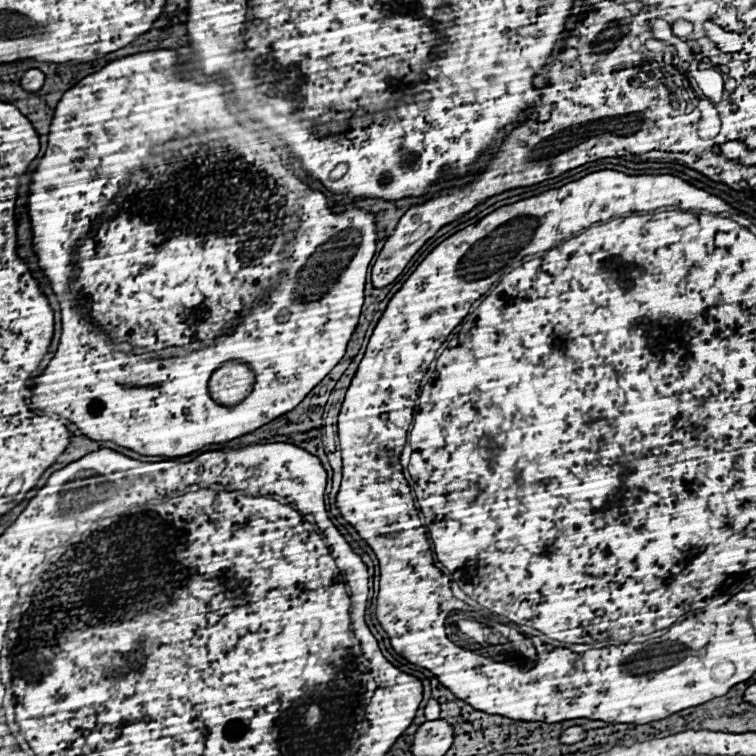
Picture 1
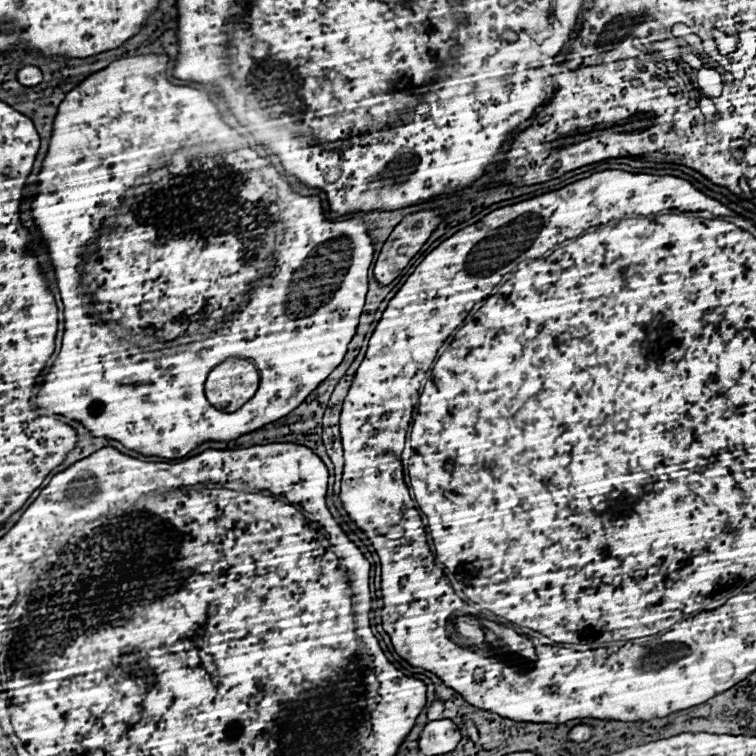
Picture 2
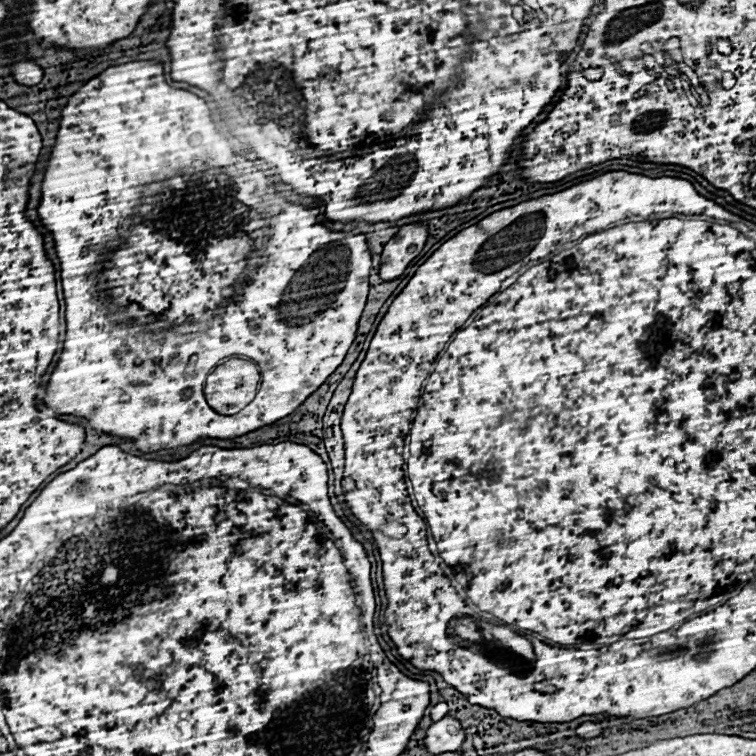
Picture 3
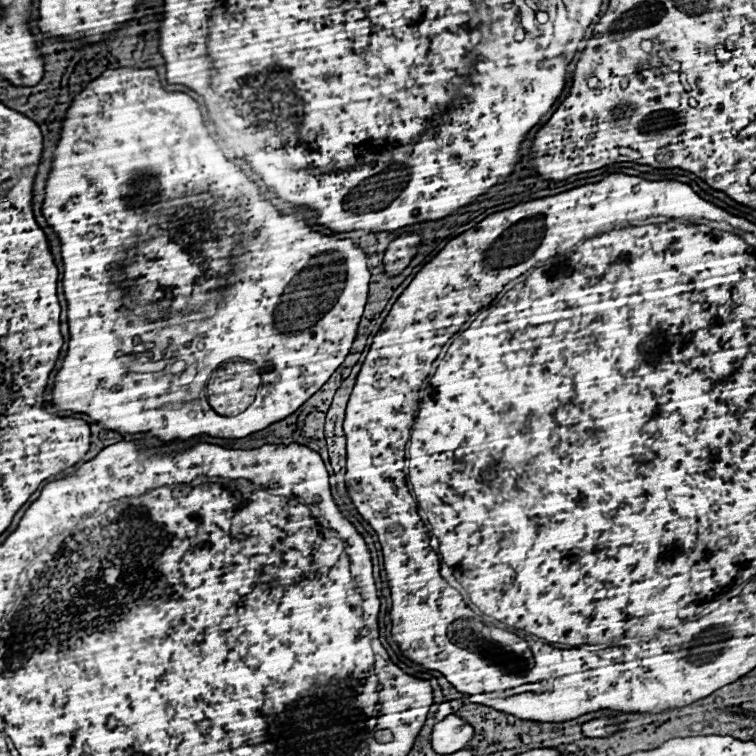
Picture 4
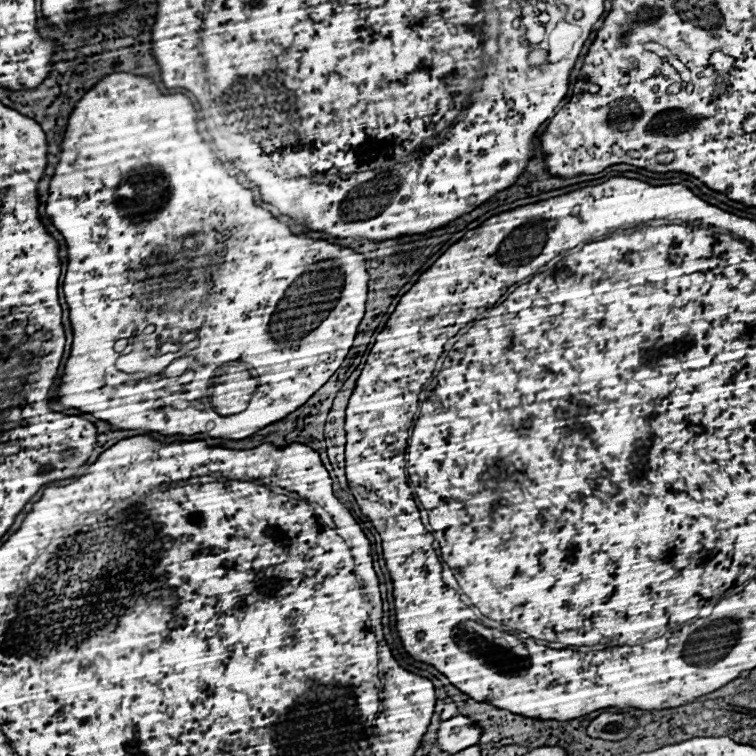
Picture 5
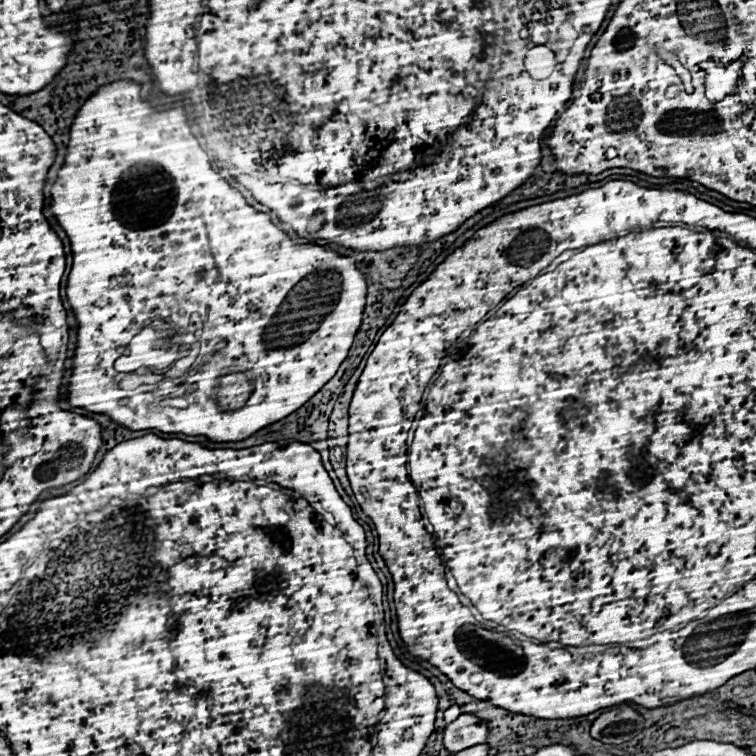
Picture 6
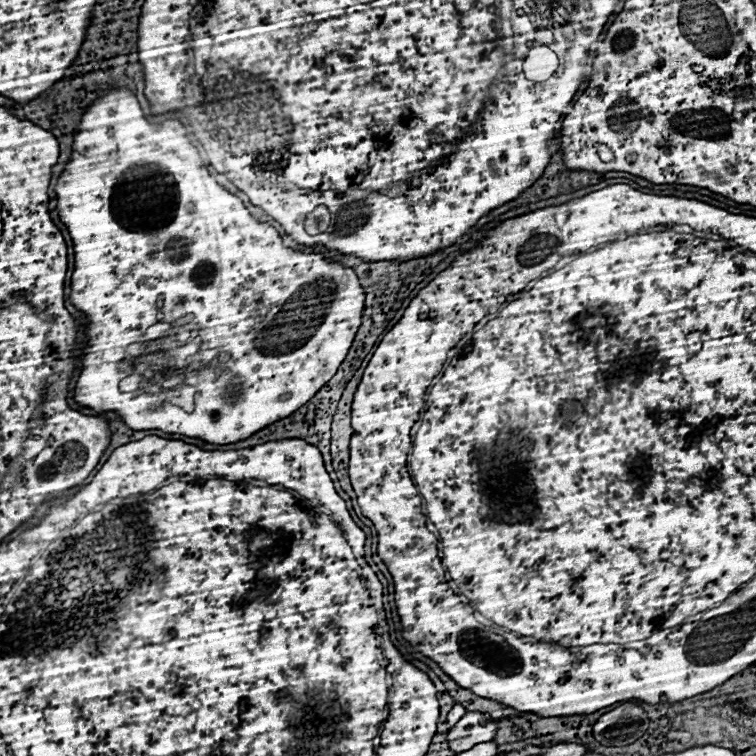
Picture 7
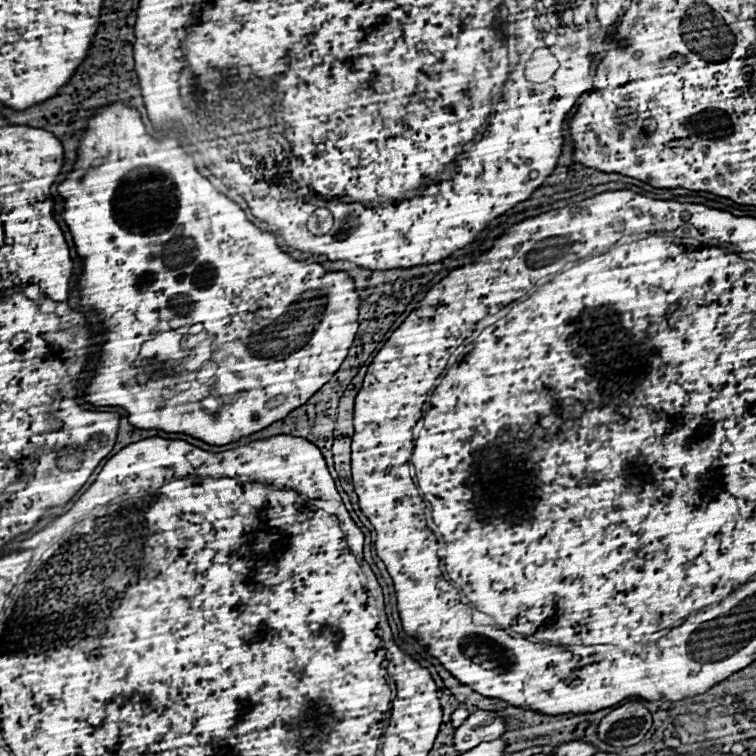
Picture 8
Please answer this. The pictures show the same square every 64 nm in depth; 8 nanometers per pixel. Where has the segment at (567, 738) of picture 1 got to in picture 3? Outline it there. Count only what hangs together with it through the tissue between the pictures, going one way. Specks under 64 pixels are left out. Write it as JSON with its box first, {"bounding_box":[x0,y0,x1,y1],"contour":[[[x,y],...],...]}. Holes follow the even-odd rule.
{"bounding_box":[576,722,604,738],"contour":[[[584,722],[576,728],[576,732],[580,738],[594,738],[594,736],[600,736],[604,732],[604,728],[600,722]]]}

